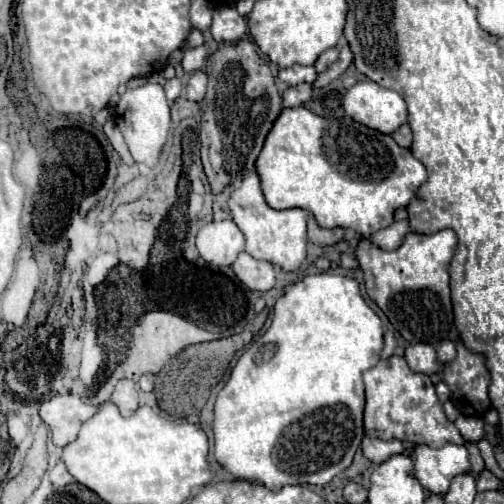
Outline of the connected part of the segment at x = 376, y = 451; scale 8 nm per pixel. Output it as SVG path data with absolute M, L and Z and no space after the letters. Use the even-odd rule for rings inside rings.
M364 438L362 440L362 454L374 462L374 464L382 464L386 462L392 454L404 452L404 444L400 440L378 440L378 438Z

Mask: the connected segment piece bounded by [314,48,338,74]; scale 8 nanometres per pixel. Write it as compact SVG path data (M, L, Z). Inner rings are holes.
M330 48L330 50L326 50L326 52L322 52L320 54L320 58L316 60L316 70L318 70L318 74L320 72L324 72L330 64L334 64L338 60L338 48Z

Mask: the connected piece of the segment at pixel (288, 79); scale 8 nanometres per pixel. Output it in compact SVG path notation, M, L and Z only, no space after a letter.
M294 64L294 66L290 66L290 68L284 68L284 70L280 70L280 74L278 74L278 78L284 82L284 84L288 84L288 86L298 86L300 82L308 82L308 84L312 84L314 80L316 80L316 70L312 68L312 66L302 66L302 64Z

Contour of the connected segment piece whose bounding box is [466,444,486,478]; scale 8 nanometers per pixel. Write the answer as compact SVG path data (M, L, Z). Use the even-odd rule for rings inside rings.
M466 444L466 448L468 448L468 452L470 452L472 474L478 478L478 476L480 476L480 470L484 470L484 468L486 468L486 466L484 466L484 460L482 460L482 456L480 456L480 452L478 452L478 448L476 448L474 444Z

